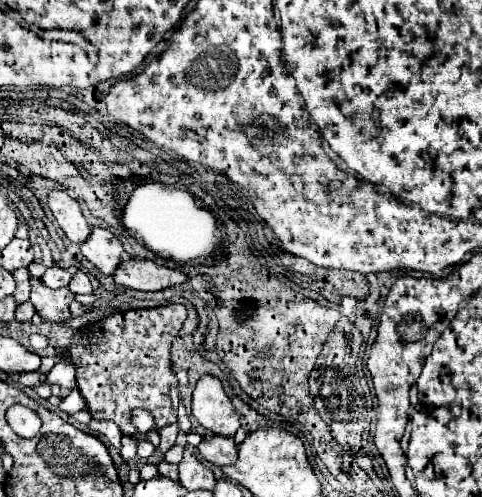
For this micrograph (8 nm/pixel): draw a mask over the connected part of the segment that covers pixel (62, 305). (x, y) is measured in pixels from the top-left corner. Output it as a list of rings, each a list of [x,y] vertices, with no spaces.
[[[32,278],[30,284],[32,284],[30,302],[34,304],[36,312],[38,312],[44,320],[54,322],[54,324],[64,324],[64,322],[70,320],[68,306],[70,306],[74,294],[72,294],[68,288],[52,290],[52,288],[48,288],[48,286],[46,286],[42,280],[38,280],[38,278]]]

